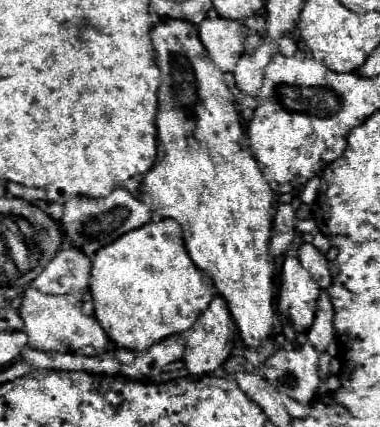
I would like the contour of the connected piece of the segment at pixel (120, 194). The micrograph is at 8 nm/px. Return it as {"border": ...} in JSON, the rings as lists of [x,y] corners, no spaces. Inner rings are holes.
{"border":[[[115,189],[105,199],[69,199],[63,207],[61,227],[65,235],[73,241],[73,247],[85,251],[87,255],[101,249],[105,243],[111,243],[119,235],[137,229],[153,219],[153,211],[139,199],[133,199],[125,189]]]}

